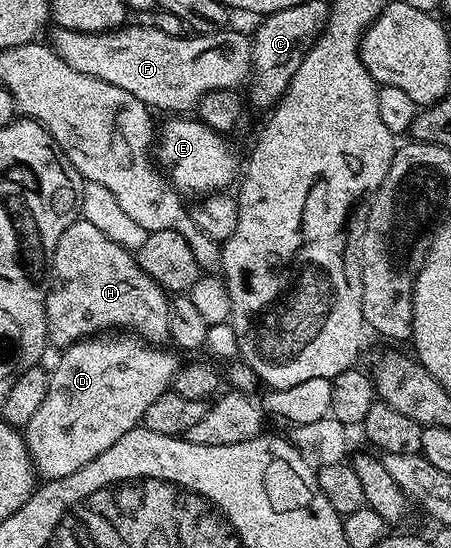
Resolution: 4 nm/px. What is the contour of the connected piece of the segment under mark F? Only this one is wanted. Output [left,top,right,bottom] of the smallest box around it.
[52,23,252,114]

